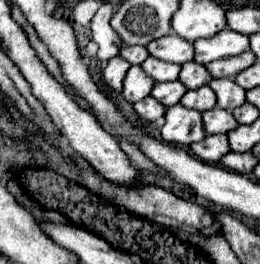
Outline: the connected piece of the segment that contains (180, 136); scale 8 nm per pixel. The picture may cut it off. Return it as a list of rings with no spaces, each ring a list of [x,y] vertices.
[[[173,105],[165,111],[165,125],[161,127],[161,137],[169,145],[187,147],[205,137],[201,113],[187,109],[183,105]]]

